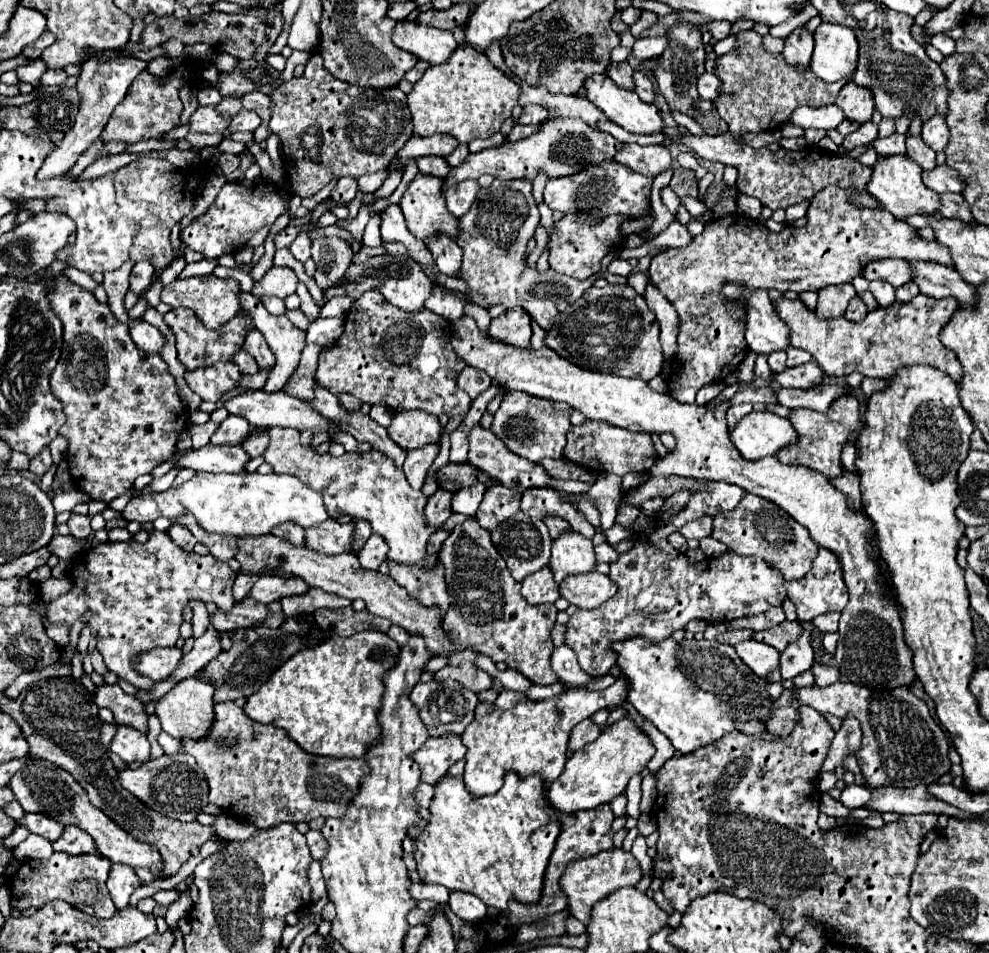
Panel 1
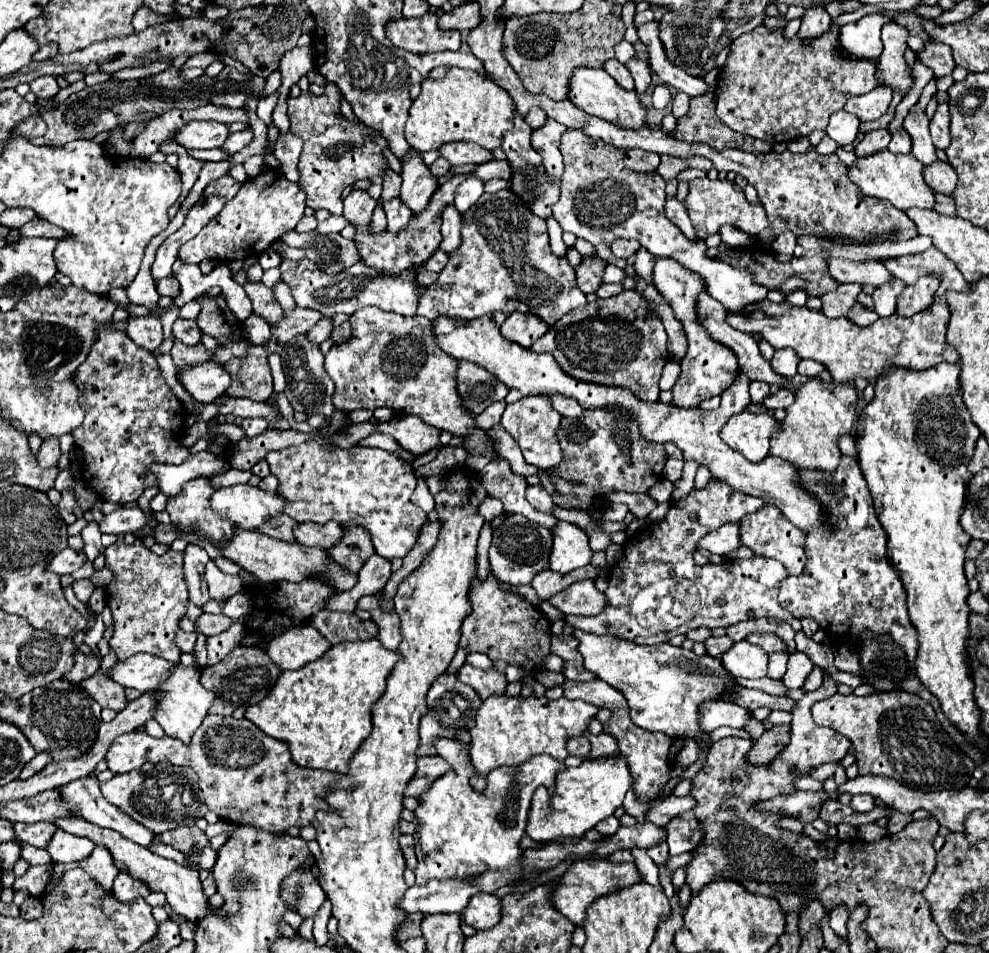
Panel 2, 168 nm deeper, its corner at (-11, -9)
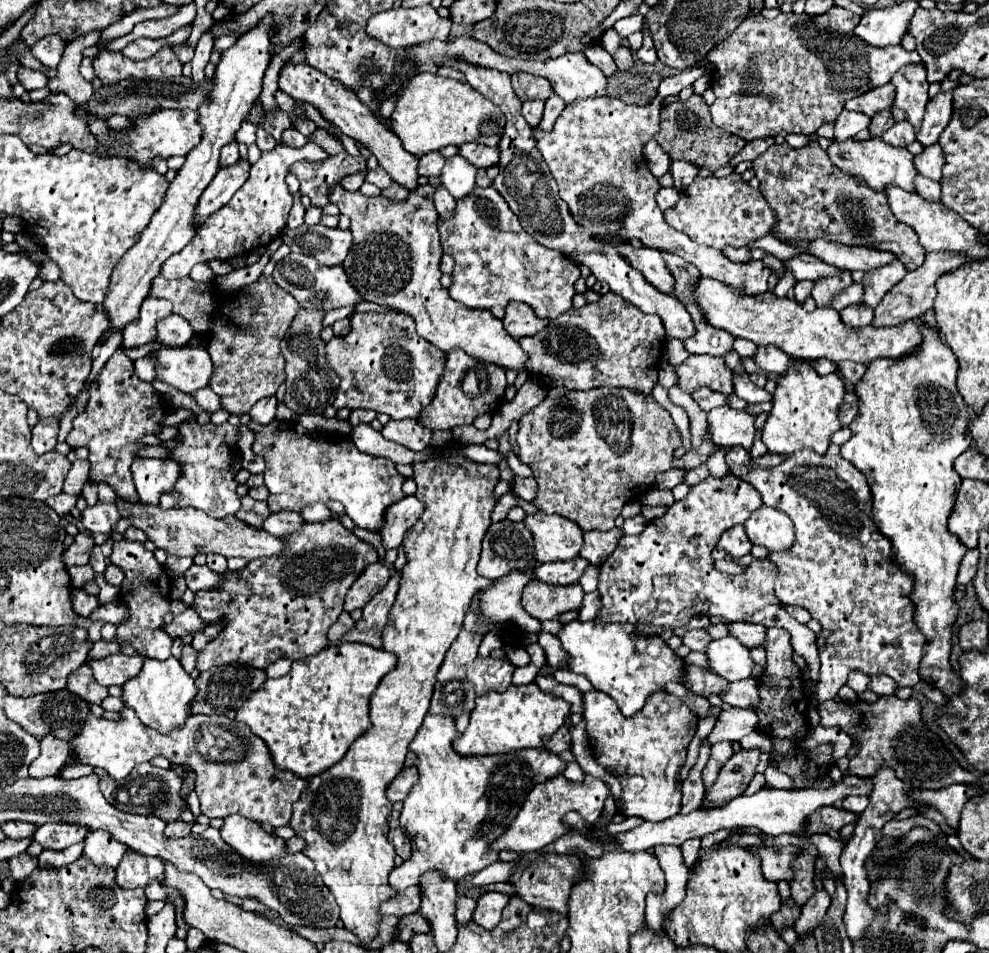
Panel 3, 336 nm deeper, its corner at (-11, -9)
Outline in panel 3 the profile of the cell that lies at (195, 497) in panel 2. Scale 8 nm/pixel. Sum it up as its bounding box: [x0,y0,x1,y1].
[161,423,241,519]

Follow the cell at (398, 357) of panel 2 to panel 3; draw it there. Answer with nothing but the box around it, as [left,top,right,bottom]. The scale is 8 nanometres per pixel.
[325,311,447,419]

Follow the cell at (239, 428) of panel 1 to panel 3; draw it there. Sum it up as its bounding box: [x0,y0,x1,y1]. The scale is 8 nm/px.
[249,397,277,425]

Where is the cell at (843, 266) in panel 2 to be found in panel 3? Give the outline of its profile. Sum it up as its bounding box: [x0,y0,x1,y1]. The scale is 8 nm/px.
[785,255,843,281]

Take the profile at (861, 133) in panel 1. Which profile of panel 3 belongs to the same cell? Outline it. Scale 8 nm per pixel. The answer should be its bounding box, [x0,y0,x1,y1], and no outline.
[869,109,893,137]

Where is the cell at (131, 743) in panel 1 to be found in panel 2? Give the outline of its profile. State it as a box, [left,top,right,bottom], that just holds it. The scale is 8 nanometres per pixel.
[105,715,343,833]

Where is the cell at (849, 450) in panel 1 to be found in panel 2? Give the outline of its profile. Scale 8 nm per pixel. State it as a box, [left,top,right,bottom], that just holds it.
[839,435,857,457]

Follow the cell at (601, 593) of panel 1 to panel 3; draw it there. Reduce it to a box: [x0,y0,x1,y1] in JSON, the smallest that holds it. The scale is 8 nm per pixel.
[521,581,585,621]

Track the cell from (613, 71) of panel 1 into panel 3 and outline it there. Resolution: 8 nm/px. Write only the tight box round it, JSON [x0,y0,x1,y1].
[585,45,619,77]

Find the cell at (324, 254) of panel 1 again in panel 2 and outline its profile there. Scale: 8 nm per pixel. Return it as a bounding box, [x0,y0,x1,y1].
[281,229,359,275]

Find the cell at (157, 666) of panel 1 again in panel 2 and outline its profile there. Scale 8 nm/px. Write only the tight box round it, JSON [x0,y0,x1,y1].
[109,653,173,693]

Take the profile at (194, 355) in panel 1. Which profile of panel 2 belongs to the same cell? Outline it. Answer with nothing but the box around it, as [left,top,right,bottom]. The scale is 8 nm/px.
[173,317,201,345]

